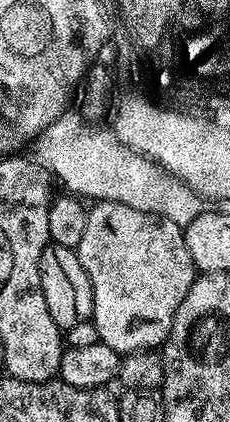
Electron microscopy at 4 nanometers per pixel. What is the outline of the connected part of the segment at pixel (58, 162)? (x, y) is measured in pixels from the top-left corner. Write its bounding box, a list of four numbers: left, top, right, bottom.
[34,110,208,226]

